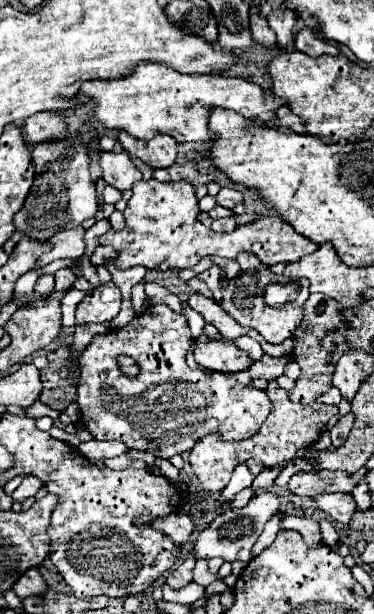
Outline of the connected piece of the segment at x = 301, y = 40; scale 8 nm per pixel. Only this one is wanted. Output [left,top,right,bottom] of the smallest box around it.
[294,27,340,57]

